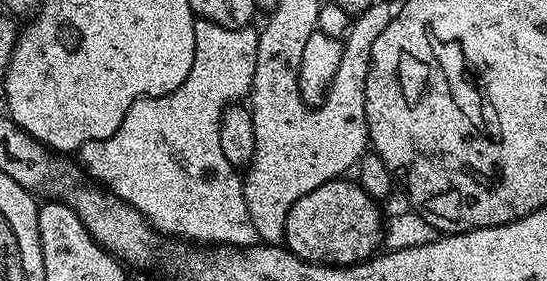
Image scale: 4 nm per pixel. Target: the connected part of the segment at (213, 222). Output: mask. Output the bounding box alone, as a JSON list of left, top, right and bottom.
[78,19,260,248]

